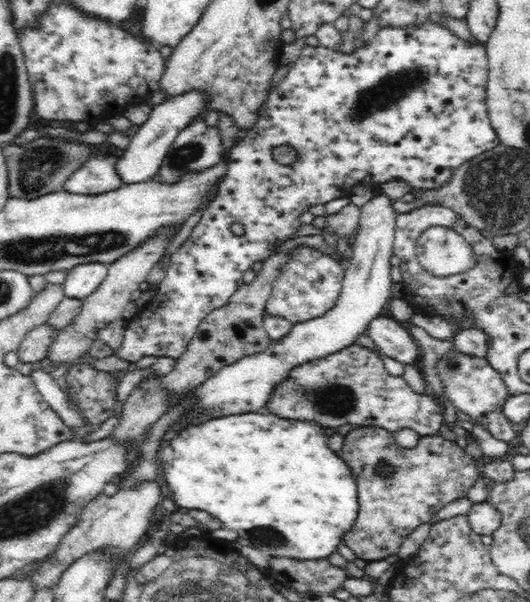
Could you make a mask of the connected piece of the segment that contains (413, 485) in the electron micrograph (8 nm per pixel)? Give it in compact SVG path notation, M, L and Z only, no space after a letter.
M356 428L346 434L341 447L341 458L349 464L357 484L359 484L359 518L343 536L342 542L349 546L357 558L367 562L380 561L397 555L404 539L414 532L417 526L430 522L432 517L449 502L468 498L469 490L482 478L477 471L475 458L471 457L457 443L441 436L422 436L416 446L401 447L393 433L384 428Z

